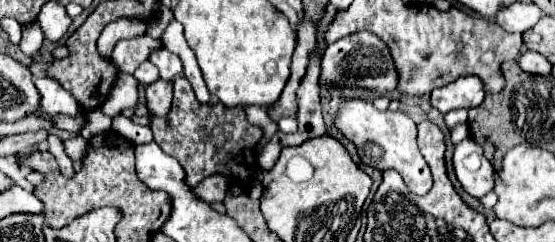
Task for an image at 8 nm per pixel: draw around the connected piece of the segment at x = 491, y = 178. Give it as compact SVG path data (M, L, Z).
M464 139L454 149L454 171L466 193L482 199L496 185L494 167L484 157L482 147L470 139Z

